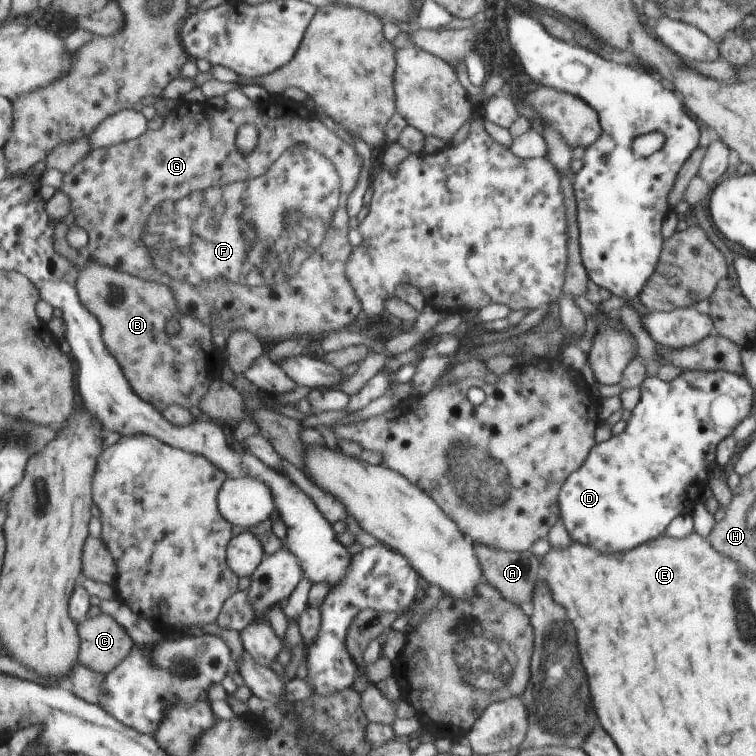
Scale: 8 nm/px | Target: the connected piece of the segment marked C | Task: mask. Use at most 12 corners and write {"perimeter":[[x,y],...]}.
{"perimeter":[[113,616],[79,625],[78,662],[108,675],[131,654],[132,636]]}

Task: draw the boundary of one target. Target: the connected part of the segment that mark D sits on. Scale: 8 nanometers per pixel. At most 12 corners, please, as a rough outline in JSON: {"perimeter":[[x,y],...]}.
{"perimeter":[[741,373],[647,375],[560,490],[571,540],[664,534],[745,419]]}

